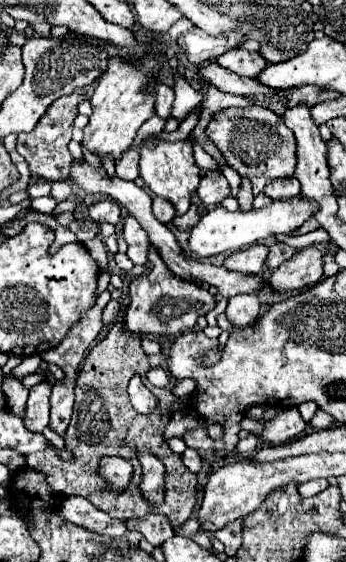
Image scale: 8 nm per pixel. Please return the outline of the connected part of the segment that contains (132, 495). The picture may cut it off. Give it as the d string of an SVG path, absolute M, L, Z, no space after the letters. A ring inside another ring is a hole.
M125 305L117 313L117 321L111 325L109 333L105 335L103 341L99 341L89 355L83 359L79 373L77 373L77 385L75 385L75 411L73 419L67 427L65 443L67 449L73 453L73 459L63 461L59 453L53 451L37 451L27 457L27 465L37 467L37 471L45 473L49 479L49 485L63 493L63 495L77 495L85 497L91 501L97 509L109 513L115 519L133 519L133 517L145 517L151 513L163 513L171 521L173 527L179 527L185 523L185 519L191 517L193 505L196 503L197 477L185 469L183 459L175 455L165 439L163 439L163 429L169 423L165 417L169 405L175 401L175 397L167 389L157 389L149 385L147 381L147 369L149 369L149 359L145 351L141 349L139 335L127 331L123 327L123 315L125 315ZM139 373L141 381L151 389L151 393L157 397L157 409L141 415L131 407L129 395L127 395L127 381ZM139 453L149 453L155 455L163 465L165 465L165 501L157 507L151 505L149 501L143 499L141 495L141 467L139 467ZM105 455L121 455L130 460L134 466L133 483L125 495L109 495L109 491L101 491L101 477L97 475L97 459Z

